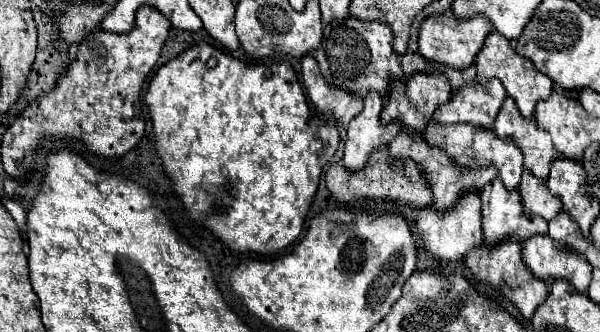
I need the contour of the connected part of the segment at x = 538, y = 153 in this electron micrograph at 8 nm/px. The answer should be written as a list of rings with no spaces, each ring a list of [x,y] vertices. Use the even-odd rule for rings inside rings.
[[[505,97],[499,115],[495,117],[493,131],[499,133],[499,137],[515,139],[523,151],[525,167],[541,181],[547,181],[549,165],[557,155],[551,135],[543,133],[533,117],[523,117],[511,97]]]

